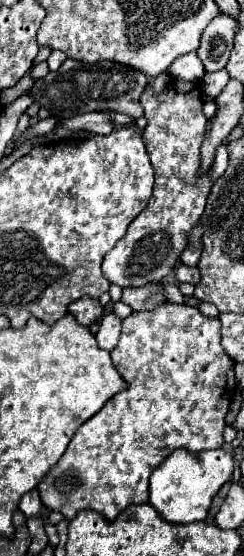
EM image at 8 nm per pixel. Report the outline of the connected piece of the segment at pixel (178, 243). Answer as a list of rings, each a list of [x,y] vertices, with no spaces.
[[[169,77],[165,89],[155,95],[153,93],[153,85],[149,83],[141,95],[141,107],[145,111],[145,119],[147,119],[147,127],[143,131],[143,143],[147,147],[153,171],[155,171],[155,187],[153,187],[153,195],[151,201],[147,203],[147,207],[141,211],[141,215],[137,215],[137,219],[129,225],[127,233],[123,239],[119,239],[119,243],[113,247],[111,253],[107,253],[107,257],[103,259],[103,275],[109,283],[115,283],[119,287],[143,287],[147,283],[161,283],[171,269],[175,269],[175,265],[181,259],[181,253],[187,249],[189,245],[189,235],[191,231],[197,227],[203,207],[207,203],[207,195],[211,193],[213,187],[213,167],[209,167],[207,171],[201,169],[201,143],[205,139],[205,127],[207,127],[207,117],[203,115],[203,101],[201,101],[201,87],[199,83],[193,81],[183,81],[179,77]]]

